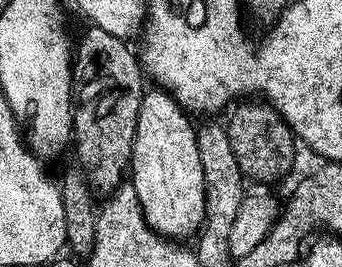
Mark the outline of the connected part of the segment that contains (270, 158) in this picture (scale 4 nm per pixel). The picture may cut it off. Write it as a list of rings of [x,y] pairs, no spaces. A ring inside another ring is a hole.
[[[245,100],[234,105],[232,110],[233,115],[227,121],[227,129],[231,152],[235,152],[235,160],[239,160],[242,175],[246,179],[258,178],[261,182],[283,177],[297,158],[298,143],[293,129],[285,123],[279,111],[264,100]]]

